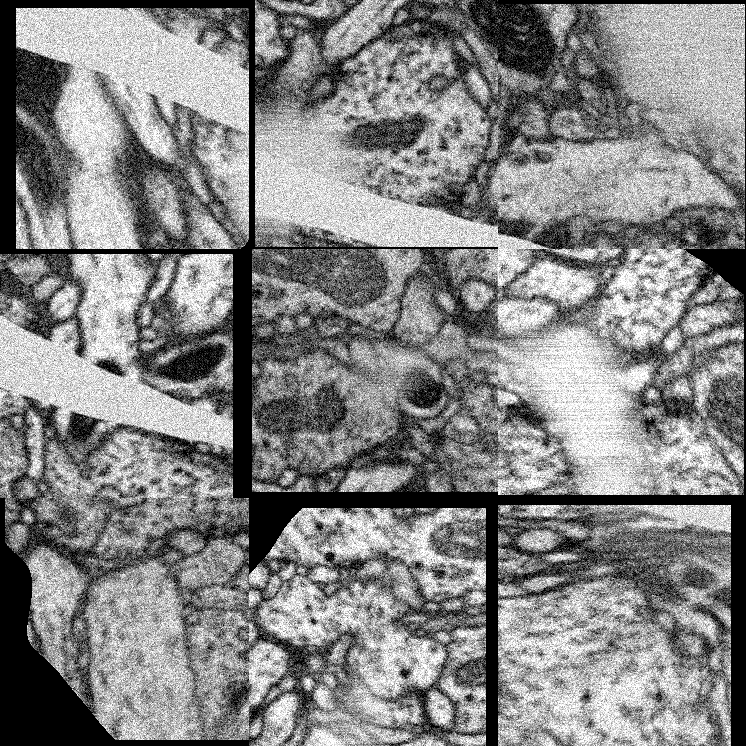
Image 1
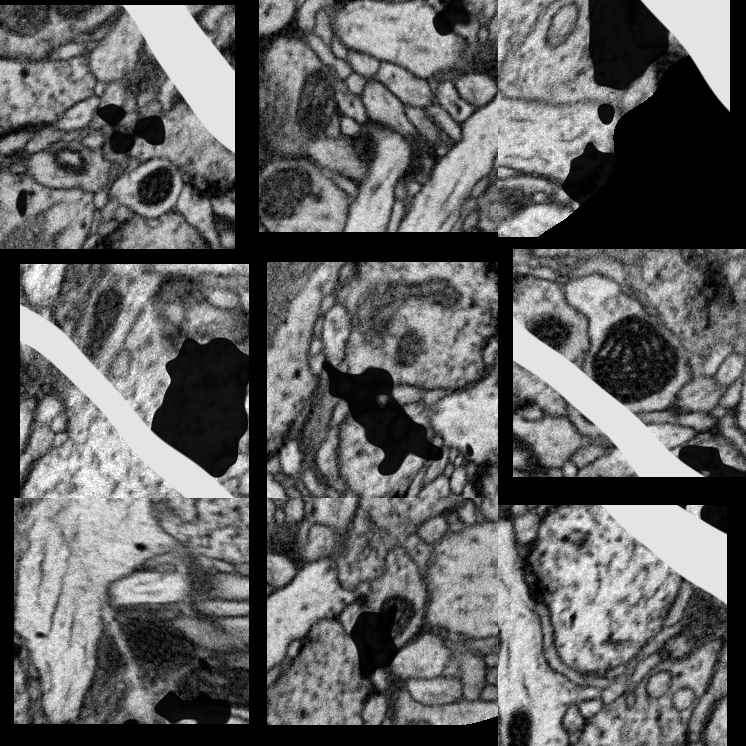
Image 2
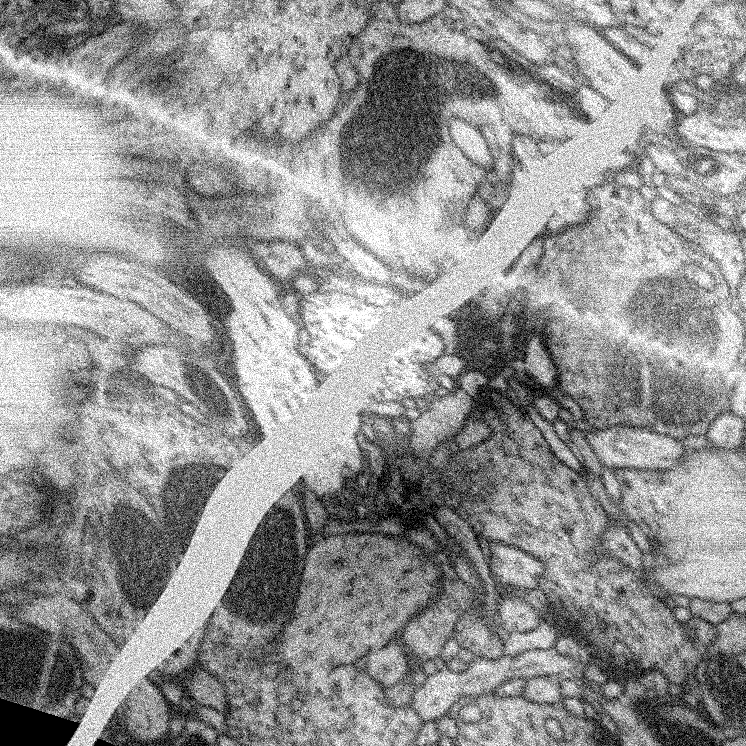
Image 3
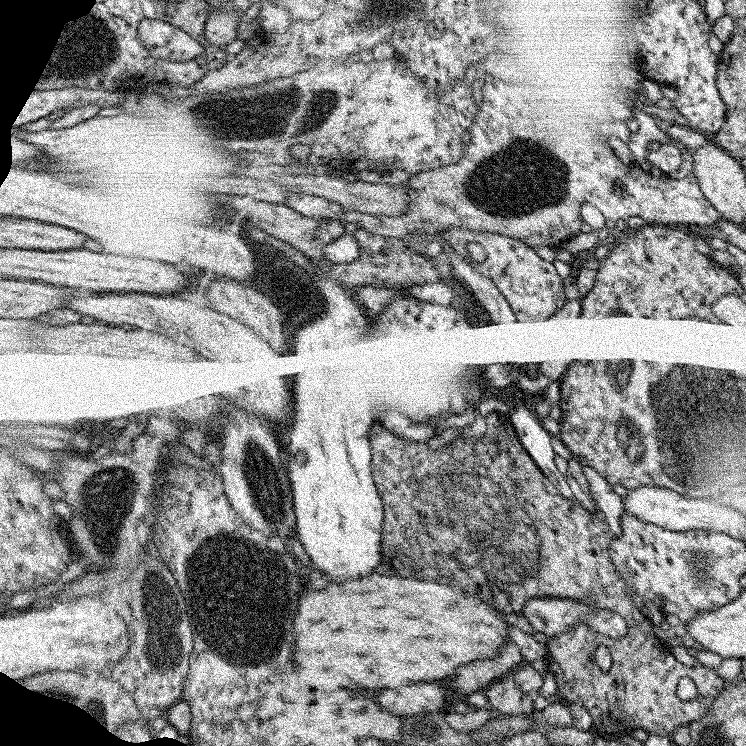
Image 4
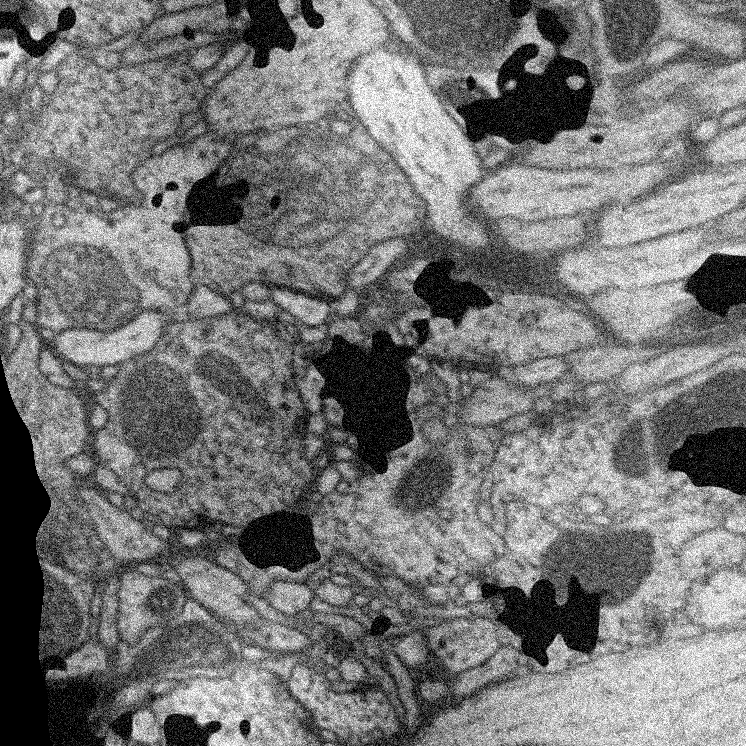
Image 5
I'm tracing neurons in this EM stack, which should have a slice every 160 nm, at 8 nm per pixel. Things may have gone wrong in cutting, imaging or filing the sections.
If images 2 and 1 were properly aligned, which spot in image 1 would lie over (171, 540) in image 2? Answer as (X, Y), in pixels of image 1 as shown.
(200, 27)

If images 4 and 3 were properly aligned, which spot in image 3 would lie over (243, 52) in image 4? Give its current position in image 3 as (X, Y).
(138, 5)

